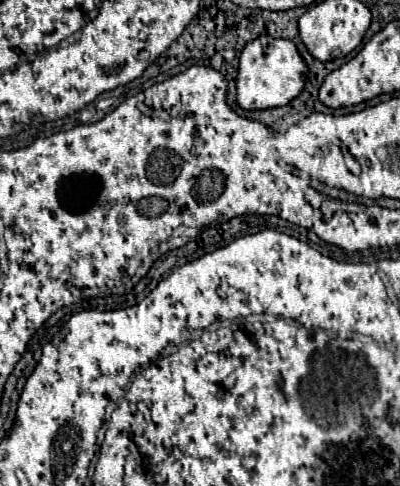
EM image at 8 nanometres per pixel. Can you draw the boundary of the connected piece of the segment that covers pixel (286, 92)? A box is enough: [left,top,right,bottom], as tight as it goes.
[237,37,309,111]

